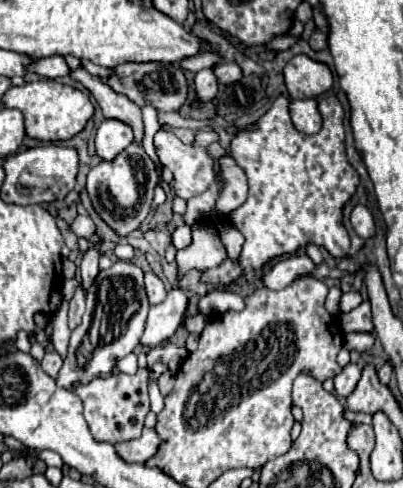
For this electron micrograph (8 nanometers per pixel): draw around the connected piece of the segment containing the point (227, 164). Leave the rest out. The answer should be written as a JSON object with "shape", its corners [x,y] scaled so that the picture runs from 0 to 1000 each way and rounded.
{"shape":[[[553,318],[538,326],[543,334],[543,367],[553,367],[553,391],[538,408],[538,436],[558,445],[578,428],[588,428],[613,408],[613,359],[583,334],[573,318]]]}

